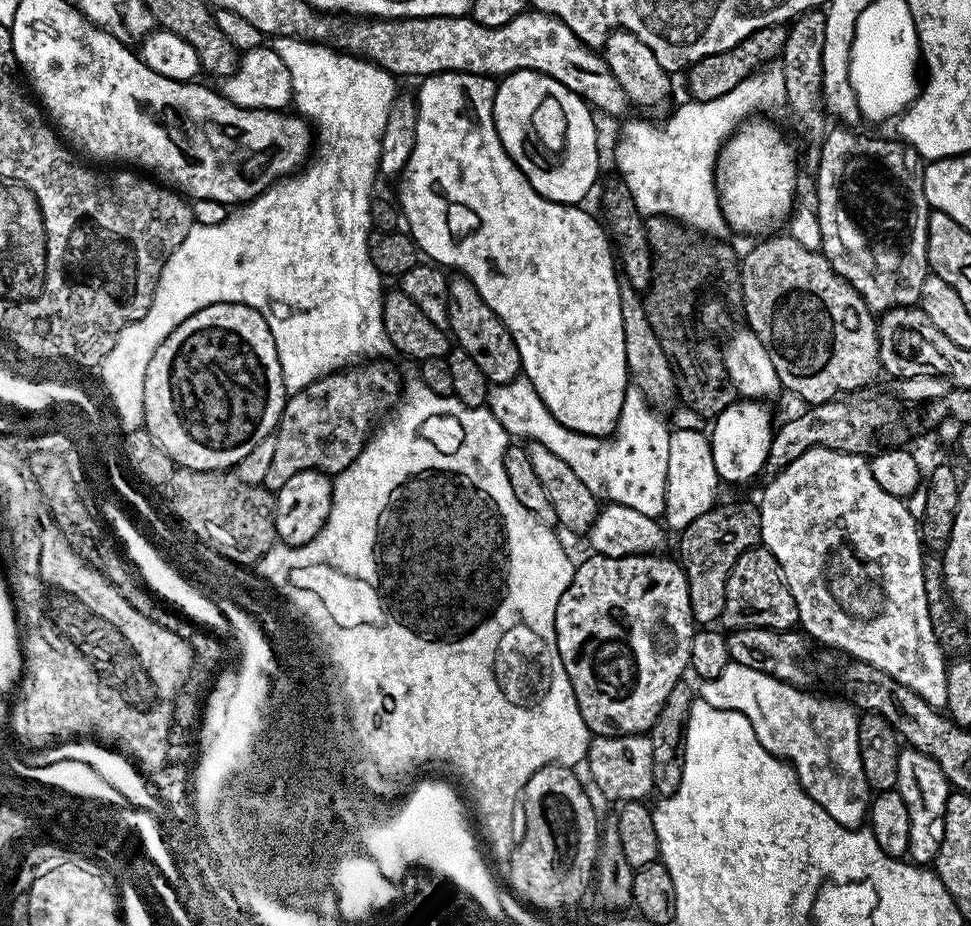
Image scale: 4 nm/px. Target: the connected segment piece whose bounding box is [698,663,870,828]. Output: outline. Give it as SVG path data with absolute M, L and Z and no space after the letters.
M733 663L728 664L726 670L722 670L722 674L718 674L718 678L700 680L698 696L699 699L710 702L710 706L718 706L718 710L734 710L748 719L750 726L754 726L754 734L758 738L758 742L762 742L762 746L766 746L766 750L770 750L770 754L774 754L792 765L802 790L806 790L806 794L810 794L810 798L814 798L814 802L818 802L818 806L822 806L826 810L826 814L830 814L830 818L834 818L834 822L838 822L847 828L859 828L865 823L870 803L870 789L866 782L866 774L862 774L862 754L858 754L858 722L860 716L857 709L847 699L835 700L832 696L815 696L812 690L808 688L798 688L795 684L787 684L770 674L762 674L762 670L750 670L750 666Z

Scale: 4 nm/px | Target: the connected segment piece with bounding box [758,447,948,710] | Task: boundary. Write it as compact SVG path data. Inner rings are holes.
M830 448L807 449L800 458L790 462L779 474L769 479L766 485L768 486L765 488L761 500L758 500L760 541L764 548L770 550L770 554L774 554L780 566L780 572L790 594L794 597L795 606L798 608L798 622L801 629L813 641L818 640L824 644L836 646L838 647L836 649L845 655L870 662L871 665L890 674L890 678L894 678L902 686L914 690L914 694L918 694L918 698L925 700L932 708L947 709L946 670L948 660L946 653L940 648L940 640L934 638L934 626L930 622L930 612L926 602L926 586L922 582L922 566L926 549L921 544L918 520L911 516L905 501L894 494L886 494L886 490L882 490L882 486L878 486L878 482L874 482L874 474L870 470L868 460L863 455L839 452Z

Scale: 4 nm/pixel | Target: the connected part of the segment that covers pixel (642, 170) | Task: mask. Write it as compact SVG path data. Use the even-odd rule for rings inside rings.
M771 60L754 74L742 78L734 90L722 94L722 98L709 100L689 99L688 104L680 108L664 125L659 128L648 120L628 120L620 128L616 136L616 168L619 179L626 182L630 194L634 198L634 206L638 206L640 215L668 216L676 220L685 228L699 232L717 242L723 241L730 229L726 218L720 209L720 193L716 191L716 159L720 156L720 149L728 141L728 137L744 123L745 120L755 117L763 108L780 108L787 105L786 74L779 60Z

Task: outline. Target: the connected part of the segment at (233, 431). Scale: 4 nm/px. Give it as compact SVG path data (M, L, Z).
M211 304L198 310L198 314L190 314L190 318L179 324L174 334L170 334L170 338L166 338L166 342L162 342L158 350L154 350L154 358L150 358L150 366L144 379L144 426L154 442L162 446L162 450L166 450L173 464L190 470L232 470L238 462L242 462L242 458L246 458L246 454L250 454L250 450L254 450L254 446L258 446L258 442L275 433L280 415L284 413L284 401L289 395L284 389L282 362L278 362L278 346L274 342L274 334L270 334L270 326L266 326L264 315L245 304Z

